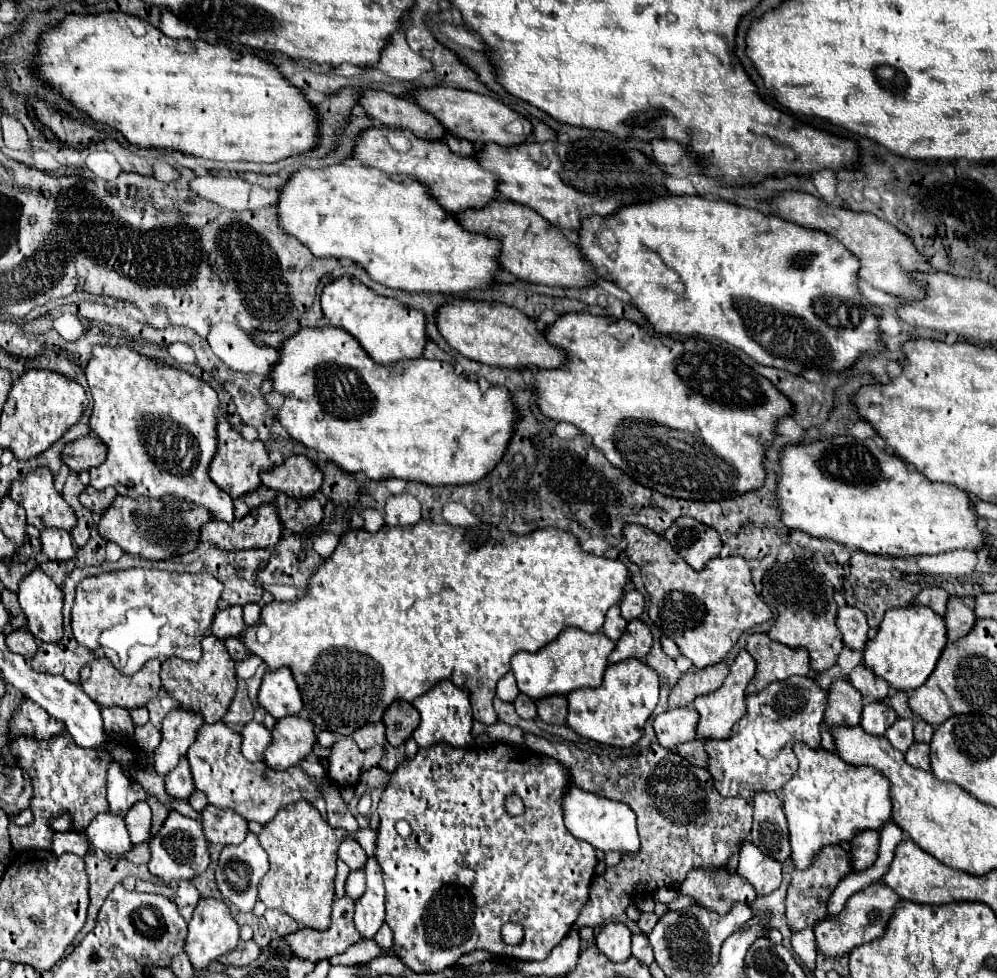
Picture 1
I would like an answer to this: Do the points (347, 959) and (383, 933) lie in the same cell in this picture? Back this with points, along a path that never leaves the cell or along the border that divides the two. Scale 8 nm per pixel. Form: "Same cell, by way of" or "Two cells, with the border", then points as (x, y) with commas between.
Two cells, with the border (374, 939), (374, 942), (377, 942), (381, 947), (383, 947), (385, 951), (390, 952)

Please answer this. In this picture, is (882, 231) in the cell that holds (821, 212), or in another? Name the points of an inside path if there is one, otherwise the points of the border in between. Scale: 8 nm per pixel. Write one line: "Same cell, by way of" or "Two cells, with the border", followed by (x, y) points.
Same cell, by way of (837, 213)

